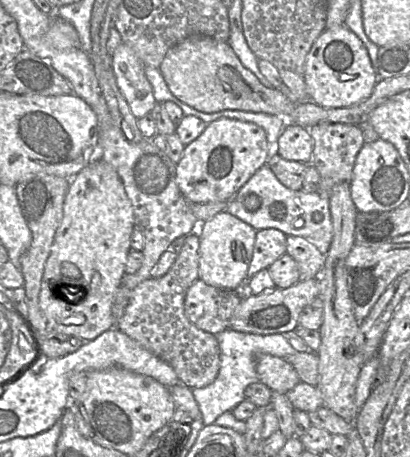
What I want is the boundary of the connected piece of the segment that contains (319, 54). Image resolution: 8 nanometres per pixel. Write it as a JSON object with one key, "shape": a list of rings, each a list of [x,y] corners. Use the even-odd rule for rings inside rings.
{"shape":[[[345,24],[325,29],[305,60],[304,79],[309,99],[325,108],[356,105],[372,94],[378,75],[363,42]]]}

